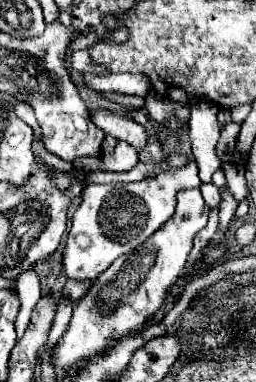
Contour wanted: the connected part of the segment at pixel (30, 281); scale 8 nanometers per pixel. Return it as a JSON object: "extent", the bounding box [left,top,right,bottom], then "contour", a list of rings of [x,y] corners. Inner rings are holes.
{"extent":[16,270,40,338],"contour":[[[26,270],[24,274],[18,276],[16,294],[20,298],[20,312],[16,316],[16,334],[18,334],[18,338],[22,338],[28,322],[30,322],[30,314],[40,300],[40,282],[38,282],[38,276],[34,270]]]}

